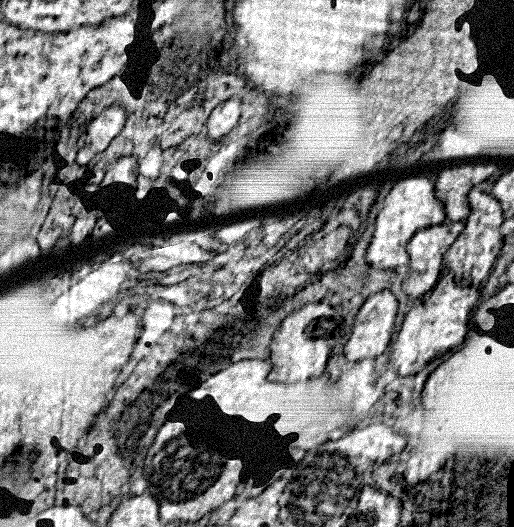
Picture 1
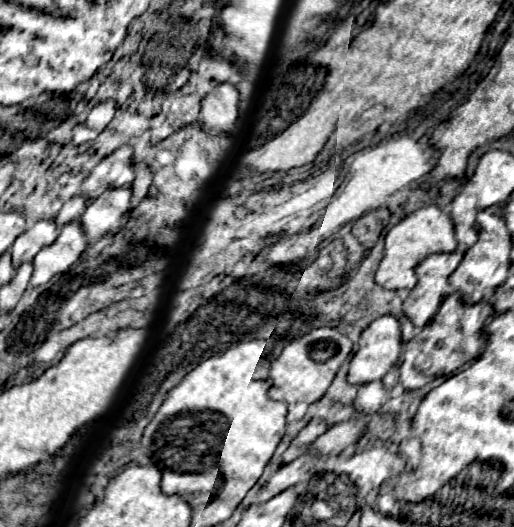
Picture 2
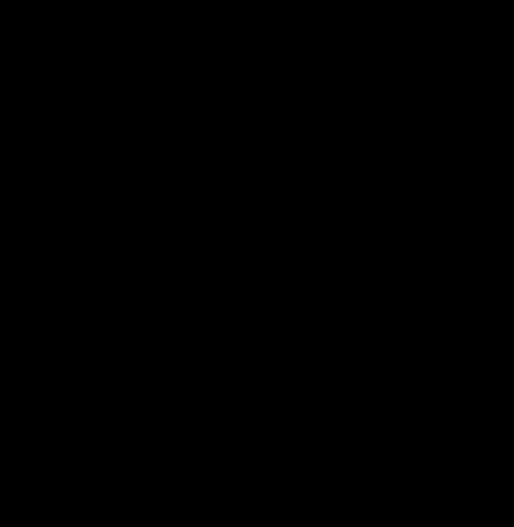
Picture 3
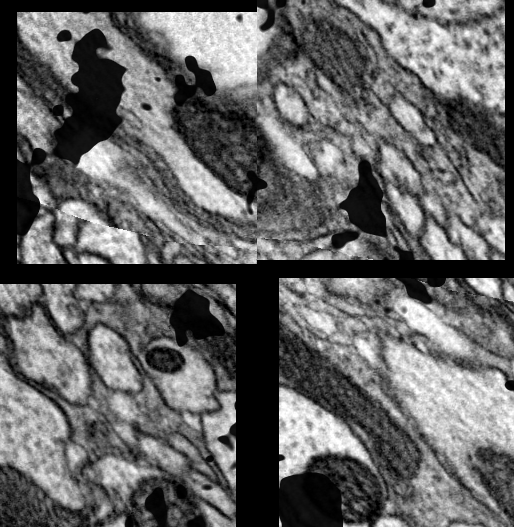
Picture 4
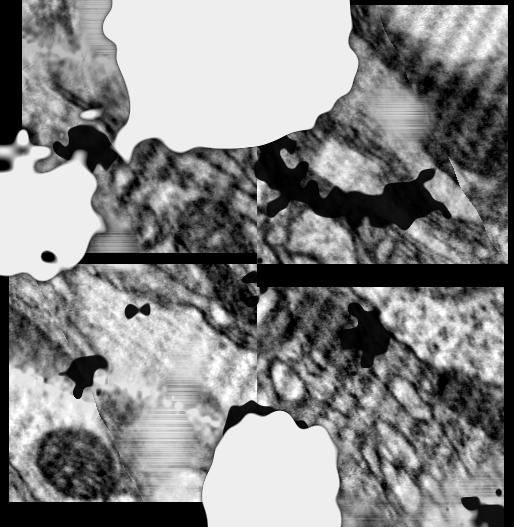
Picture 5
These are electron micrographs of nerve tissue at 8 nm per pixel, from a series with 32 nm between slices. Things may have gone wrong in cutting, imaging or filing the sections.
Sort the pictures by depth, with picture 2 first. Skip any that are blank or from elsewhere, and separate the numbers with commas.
2, 5, 4, 1

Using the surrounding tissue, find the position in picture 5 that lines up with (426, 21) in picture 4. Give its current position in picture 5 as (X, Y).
(421, 296)

